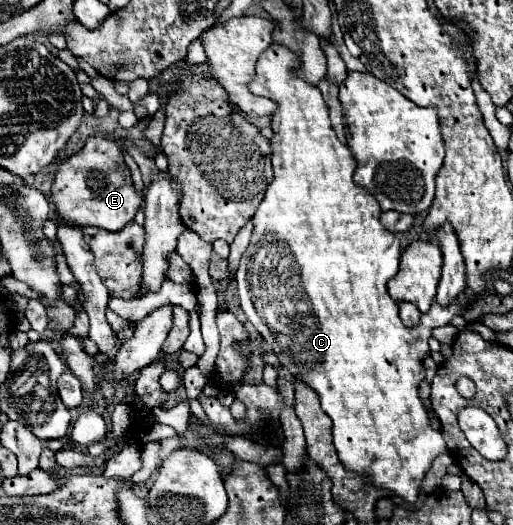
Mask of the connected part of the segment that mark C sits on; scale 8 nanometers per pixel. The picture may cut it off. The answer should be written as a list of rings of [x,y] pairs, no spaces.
[[[272,43],[270,49],[264,51],[264,55],[258,59],[256,63],[256,77],[250,81],[250,91],[254,95],[264,95],[272,101],[278,103],[278,109],[272,113],[272,131],[274,131],[274,137],[270,139],[272,143],[272,169],[274,169],[274,181],[268,185],[266,189],[266,195],[262,199],[262,203],[258,205],[256,213],[254,213],[254,231],[252,231],[252,239],[250,239],[250,245],[246,249],[246,253],[242,255],[240,259],[240,267],[236,271],[236,281],[238,281],[238,297],[240,297],[240,307],[242,311],[246,313],[248,321],[256,327],[256,331],[262,335],[262,339],[268,343],[268,347],[280,357],[280,363],[284,367],[286,373],[290,373],[292,377],[296,377],[298,381],[306,381],[308,387],[312,387],[318,395],[320,395],[320,401],[322,401],[322,409],[324,413],[332,419],[334,423],[334,445],[336,445],[336,451],[338,451],[338,457],[340,461],[356,471],[356,473],[362,473],[370,479],[372,485],[376,487],[382,487],[382,489],[388,489],[392,495],[400,495],[406,503],[414,503],[416,497],[418,497],[418,489],[420,489],[420,483],[426,475],[426,471],[430,469],[434,457],[438,457],[440,453],[448,453],[448,447],[442,439],[442,433],[440,431],[434,431],[432,425],[430,425],[430,417],[426,413],[426,409],[422,407],[422,401],[418,397],[418,385],[420,381],[424,379],[424,365],[422,365],[422,359],[430,353],[430,347],[428,347],[428,339],[432,337],[432,329],[436,327],[442,327],[442,325],[448,325],[450,319],[454,315],[460,315],[464,309],[470,307],[470,301],[468,303],[458,303],[458,301],[450,301],[448,305],[438,305],[438,303],[432,303],[430,311],[424,313],[420,317],[420,323],[414,325],[414,327],[406,327],[400,319],[400,313],[398,313],[398,303],[388,295],[388,287],[386,283],[398,273],[398,263],[400,263],[400,241],[398,237],[392,233],[392,231],[386,231],[386,227],[380,223],[380,215],[382,215],[382,209],[378,205],[378,201],[360,185],[354,183],[354,171],[356,171],[356,165],[358,161],[354,159],[352,151],[348,149],[346,143],[342,143],[334,129],[332,129],[332,123],[330,123],[330,117],[328,117],[328,105],[322,97],[322,93],[318,91],[316,85],[304,81],[302,77],[296,75],[296,69],[300,67],[300,59],[294,51],[290,51],[286,45],[278,45],[278,43]]]

